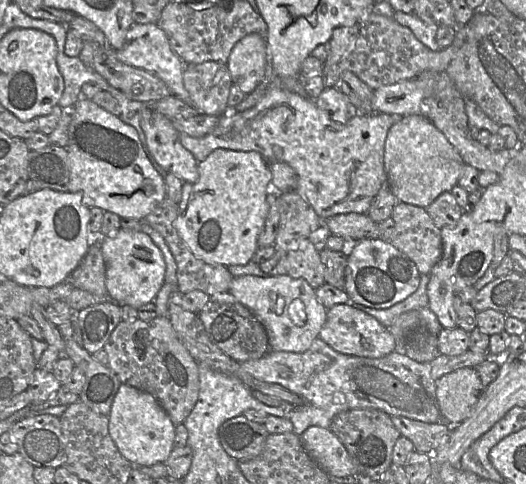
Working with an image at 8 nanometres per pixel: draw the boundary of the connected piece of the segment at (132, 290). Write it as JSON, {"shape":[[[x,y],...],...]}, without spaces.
{"shape":[[[121,227],[101,239],[101,250],[106,265],[106,288],[112,301],[138,310],[154,301],[165,282],[166,263],[162,251],[147,234]]]}

